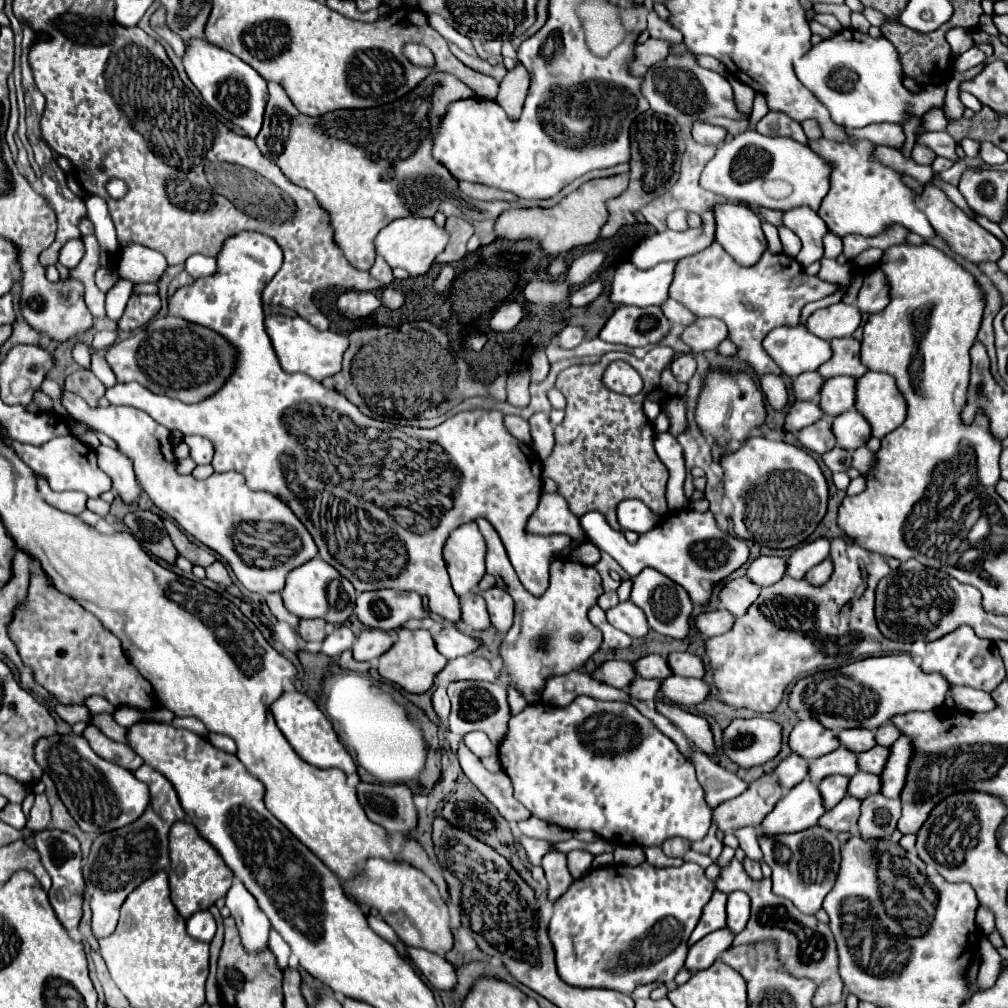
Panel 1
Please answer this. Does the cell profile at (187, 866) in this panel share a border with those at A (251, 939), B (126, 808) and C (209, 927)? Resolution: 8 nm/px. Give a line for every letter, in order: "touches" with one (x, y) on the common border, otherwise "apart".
A: touches (229, 888)
B: apart
C: touches (196, 911)

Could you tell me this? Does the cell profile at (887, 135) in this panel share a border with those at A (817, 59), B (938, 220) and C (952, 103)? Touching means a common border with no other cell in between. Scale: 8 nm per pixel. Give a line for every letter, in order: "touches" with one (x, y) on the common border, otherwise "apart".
A: touches (874, 123)
B: apart
C: apart

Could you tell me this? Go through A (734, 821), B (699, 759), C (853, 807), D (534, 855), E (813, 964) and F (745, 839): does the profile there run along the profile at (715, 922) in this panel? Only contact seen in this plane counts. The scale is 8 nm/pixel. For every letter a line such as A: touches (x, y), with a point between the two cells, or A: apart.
A: apart
B: apart
C: apart
D: apart
E: touches (721, 891)
F: apart

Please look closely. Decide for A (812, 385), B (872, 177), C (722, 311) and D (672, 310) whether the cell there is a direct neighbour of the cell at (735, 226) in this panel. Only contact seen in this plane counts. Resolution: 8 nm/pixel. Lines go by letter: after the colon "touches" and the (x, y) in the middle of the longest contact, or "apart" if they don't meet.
A: apart
B: apart
C: touches (733, 257)
D: apart

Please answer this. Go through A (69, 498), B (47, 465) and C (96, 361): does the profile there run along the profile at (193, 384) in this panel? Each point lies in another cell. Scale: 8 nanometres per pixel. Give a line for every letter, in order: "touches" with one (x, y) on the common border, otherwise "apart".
A: apart
B: apart
C: touches (109, 366)

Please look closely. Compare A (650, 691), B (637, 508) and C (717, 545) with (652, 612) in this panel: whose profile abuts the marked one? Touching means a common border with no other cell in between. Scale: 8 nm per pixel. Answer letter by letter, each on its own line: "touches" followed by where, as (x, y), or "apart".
A: apart
B: apart
C: touches (669, 579)

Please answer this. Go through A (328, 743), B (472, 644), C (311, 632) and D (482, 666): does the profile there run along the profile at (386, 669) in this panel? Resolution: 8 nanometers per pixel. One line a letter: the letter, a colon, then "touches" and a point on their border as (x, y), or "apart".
A: apart
B: touches (437, 648)
C: apart
D: touches (439, 671)

